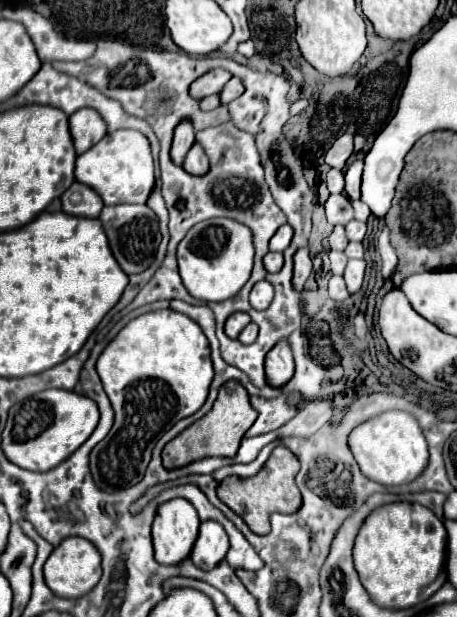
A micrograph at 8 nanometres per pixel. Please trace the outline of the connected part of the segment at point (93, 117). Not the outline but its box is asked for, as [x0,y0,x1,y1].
[70,109,106,153]

